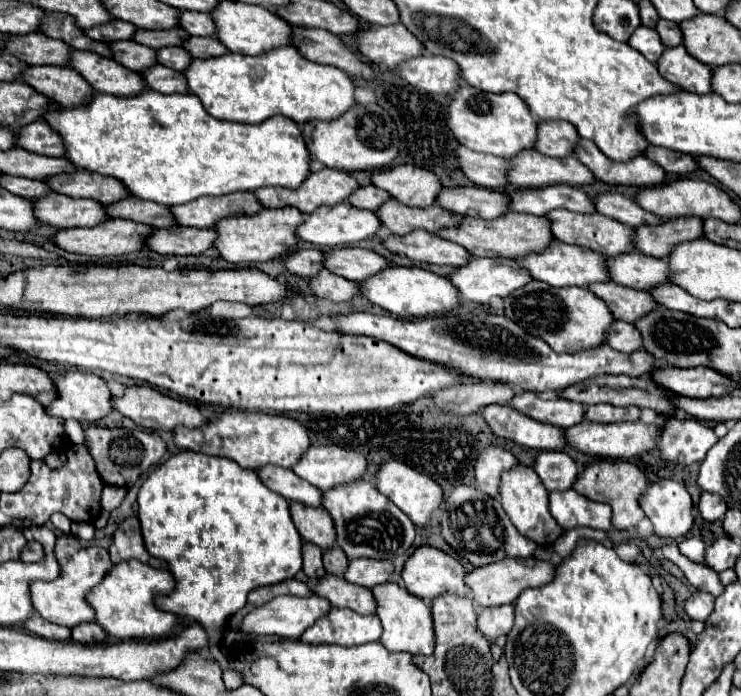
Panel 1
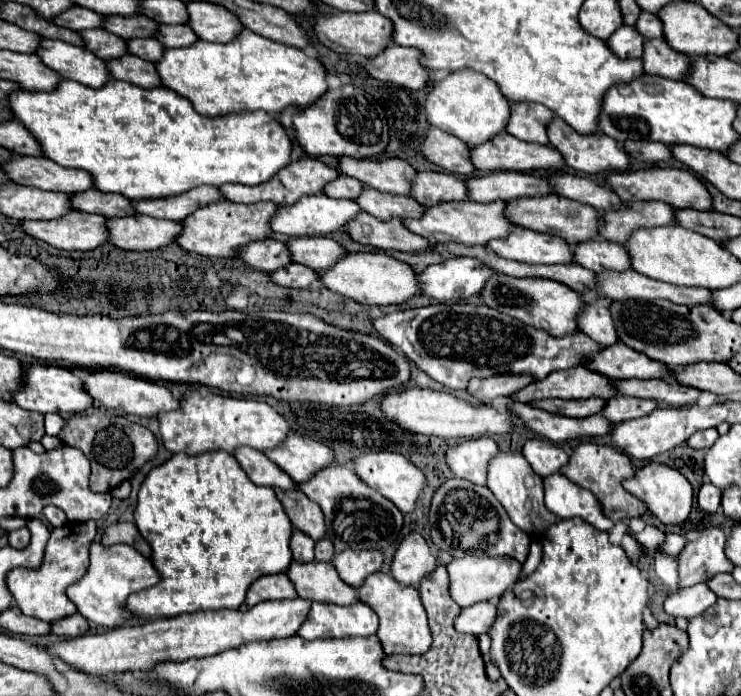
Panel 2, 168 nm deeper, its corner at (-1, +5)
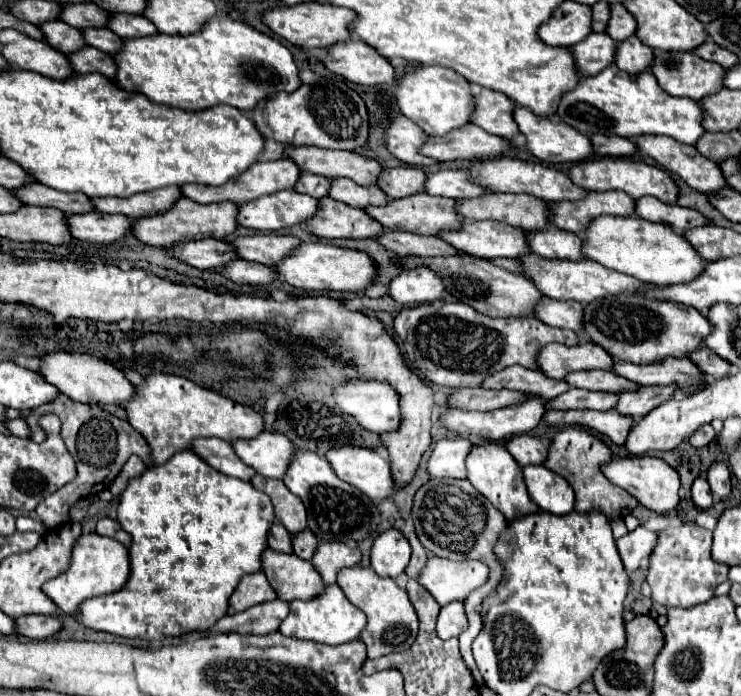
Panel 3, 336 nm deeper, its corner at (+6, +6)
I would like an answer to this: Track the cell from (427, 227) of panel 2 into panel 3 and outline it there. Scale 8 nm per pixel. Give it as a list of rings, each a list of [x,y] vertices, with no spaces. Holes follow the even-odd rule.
[[[425,192],[401,200],[391,200],[387,206],[373,206],[367,208],[367,212],[385,224],[385,228],[395,232],[413,232],[421,236],[439,236],[441,232],[457,232],[463,224],[463,216],[457,214],[457,200],[455,198],[441,198],[441,196],[429,196]]]

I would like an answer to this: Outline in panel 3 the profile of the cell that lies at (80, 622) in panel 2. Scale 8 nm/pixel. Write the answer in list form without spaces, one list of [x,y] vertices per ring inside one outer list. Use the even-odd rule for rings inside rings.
[[[23,616],[17,618],[17,626],[19,634],[29,640],[47,640],[63,628],[61,620],[55,616]]]

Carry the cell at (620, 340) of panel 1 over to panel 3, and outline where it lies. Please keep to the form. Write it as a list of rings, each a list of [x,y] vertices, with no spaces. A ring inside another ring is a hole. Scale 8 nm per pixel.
[[[543,298],[537,304],[537,318],[549,326],[567,328],[573,332],[583,332],[583,306],[579,302],[559,302],[551,298]]]

